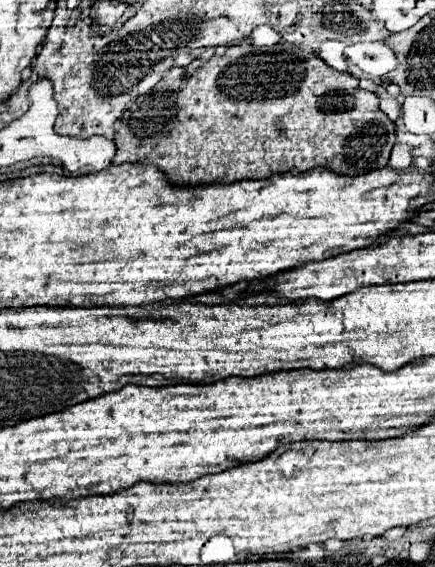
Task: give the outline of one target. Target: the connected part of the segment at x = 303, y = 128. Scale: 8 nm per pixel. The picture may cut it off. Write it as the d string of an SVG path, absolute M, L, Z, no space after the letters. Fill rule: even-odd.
M275 44L261 50L245 50L243 46L229 46L223 56L213 56L209 60L195 58L185 68L173 66L151 92L147 92L143 98L139 96L135 104L123 112L123 118L119 122L119 130L115 132L115 136L117 136L115 140L117 152L111 164L123 164L123 162L153 164L159 170L163 170L163 174L173 186L211 186L211 184L233 184L239 180L261 180L271 174L281 174L281 172L291 172L291 170L301 174L317 166L329 168L335 174L343 174L343 176L361 176L371 170L387 166L391 148L395 144L395 126L379 110L379 98L373 92L363 90L357 78L329 68L317 54L303 54L301 50L289 48L287 44Z

